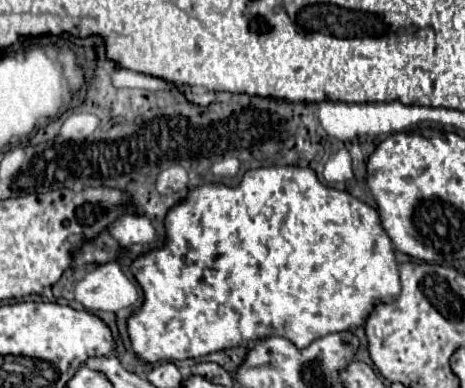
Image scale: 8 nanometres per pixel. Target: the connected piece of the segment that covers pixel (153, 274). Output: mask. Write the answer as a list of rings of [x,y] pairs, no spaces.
[[[261,167],[255,171],[247,171],[237,187],[227,187],[227,185],[217,185],[217,183],[201,185],[193,189],[185,201],[181,201],[167,213],[165,229],[167,229],[167,245],[139,257],[131,267],[137,283],[143,287],[143,293],[145,293],[143,307],[129,319],[131,345],[141,361],[155,363],[161,359],[177,361],[177,359],[187,359],[187,357],[201,357],[201,355],[209,355],[221,349],[237,347],[241,343],[267,339],[275,335],[287,337],[297,349],[305,349],[307,345],[311,345],[311,341],[319,337],[325,337],[329,333],[353,331],[365,325],[375,305],[391,303],[401,293],[395,249],[391,245],[391,239],[385,235],[381,227],[377,211],[369,207],[367,203],[355,199],[347,191],[337,191],[333,187],[321,185],[315,173],[307,167]]]

